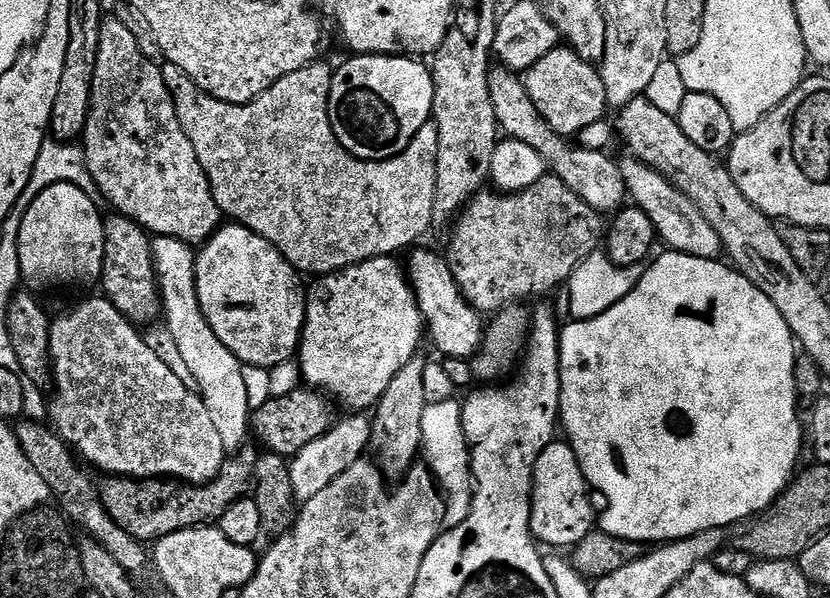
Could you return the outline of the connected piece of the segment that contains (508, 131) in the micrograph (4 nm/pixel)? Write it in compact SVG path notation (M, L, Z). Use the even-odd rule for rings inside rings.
M496 66L489 71L490 102L494 102L494 114L499 131L505 137L524 142L544 158L550 169L551 175L558 177L586 206L601 214L615 214L625 207L629 199L626 178L622 178L619 163L611 160L607 151L598 149L584 149L576 142L569 142L559 132L555 132L546 118L534 106L534 98L526 90L523 79L512 69Z

